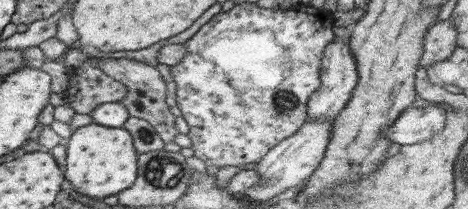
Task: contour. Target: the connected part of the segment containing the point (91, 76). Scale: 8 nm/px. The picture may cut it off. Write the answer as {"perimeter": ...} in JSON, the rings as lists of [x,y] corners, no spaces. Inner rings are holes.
{"perimeter":[[[85,61],[68,72],[68,84],[62,98],[75,114],[90,114],[96,106],[117,102],[125,96],[126,88],[109,79],[97,67],[97,61]]]}

